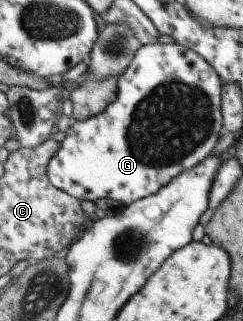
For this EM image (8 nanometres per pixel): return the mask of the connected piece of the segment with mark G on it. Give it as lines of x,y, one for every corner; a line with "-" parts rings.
157,42
151,45
143,45
133,57
131,66
118,78
117,98
101,114
88,118
85,121
77,121
67,130
65,140
61,142
62,148
59,149
59,152
50,162
48,173
50,174
51,182
80,201
110,198
111,200
117,200
122,206
130,205
132,202
158,193
166,184
173,181
175,177
185,173
186,170
195,168
209,158
209,154
217,146
217,142
221,138
221,130
224,127
222,111
222,90
224,88
225,84
215,67
211,66
211,63
207,62
207,59
203,58
202,54
195,52
193,49
177,42
173,44
160,44

